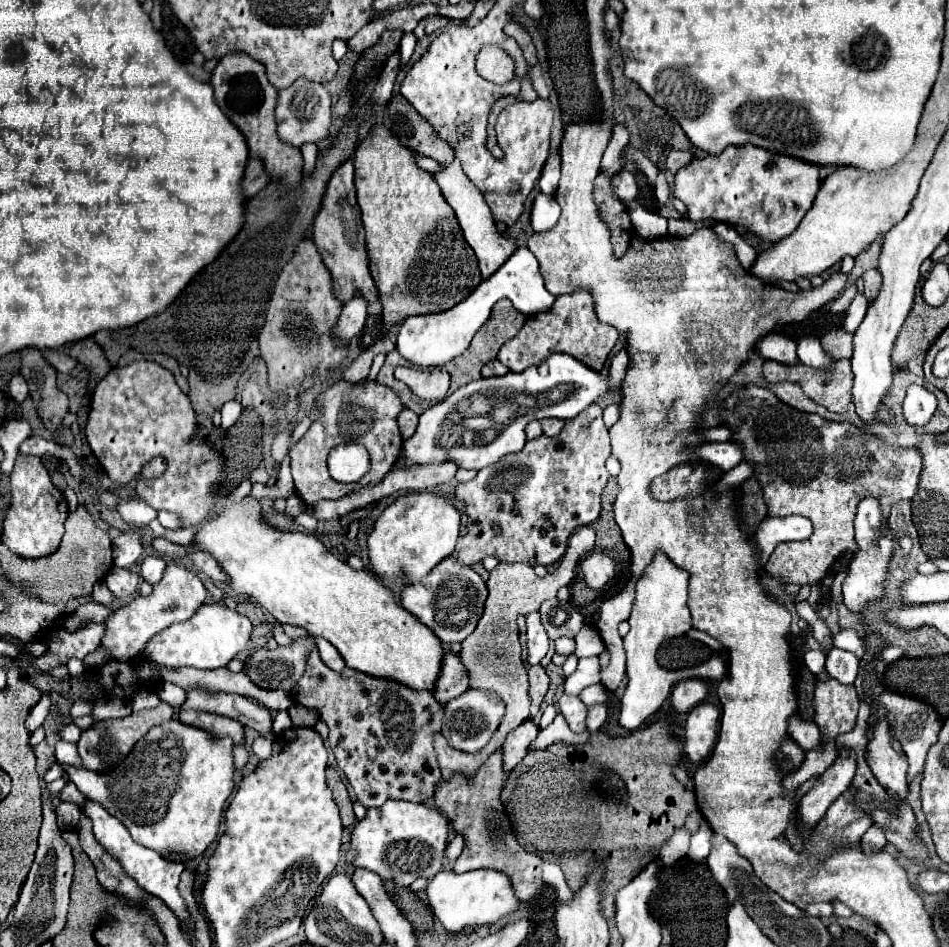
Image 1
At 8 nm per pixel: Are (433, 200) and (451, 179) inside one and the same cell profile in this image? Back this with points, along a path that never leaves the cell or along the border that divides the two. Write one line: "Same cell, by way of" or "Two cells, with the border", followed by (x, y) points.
Two cells, with the border (434, 175), (435, 181), (443, 192), (443, 197), (445, 197), (447, 203), (455, 211), (457, 221), (463, 230), (467, 243), (475, 252), (479, 266)

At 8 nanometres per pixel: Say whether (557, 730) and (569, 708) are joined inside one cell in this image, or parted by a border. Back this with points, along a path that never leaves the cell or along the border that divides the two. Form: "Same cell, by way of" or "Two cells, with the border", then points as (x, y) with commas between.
Two cells, with the border (559, 715), (563, 715), (565, 721), (567, 722), (567, 725), (569, 725), (573, 733), (581, 734), (587, 730)

